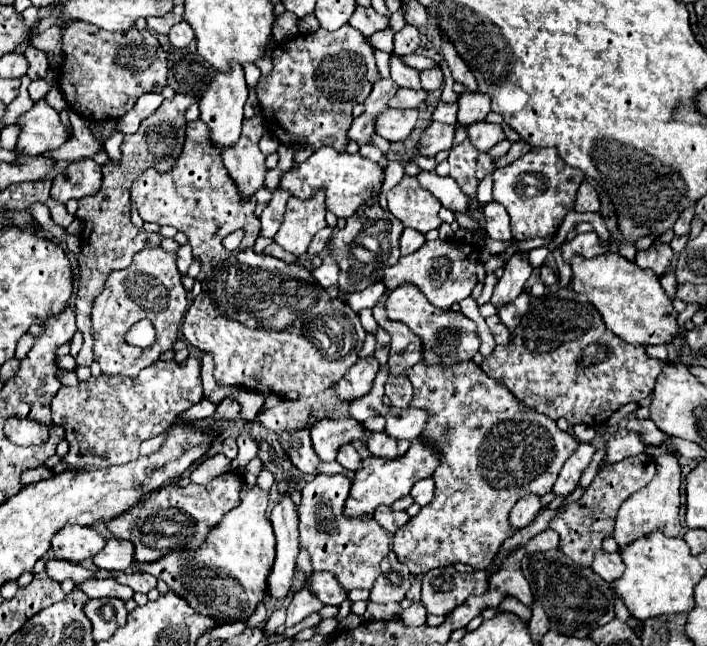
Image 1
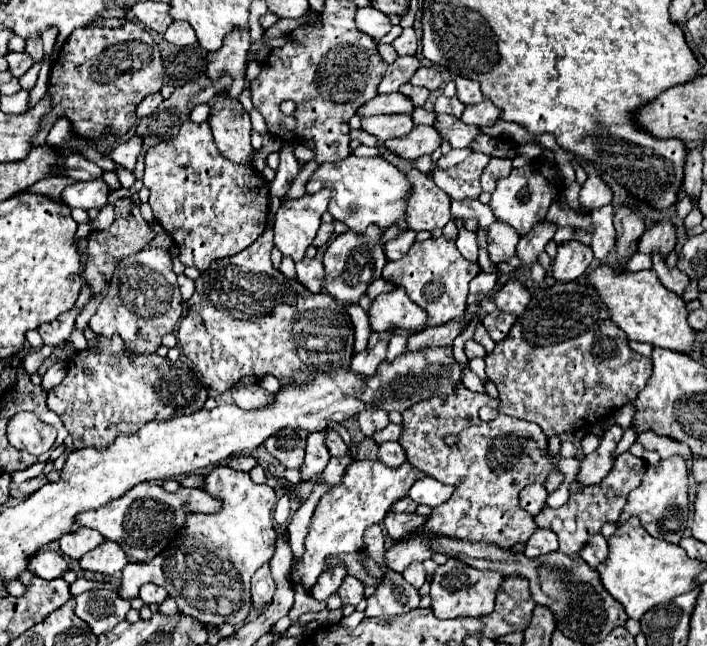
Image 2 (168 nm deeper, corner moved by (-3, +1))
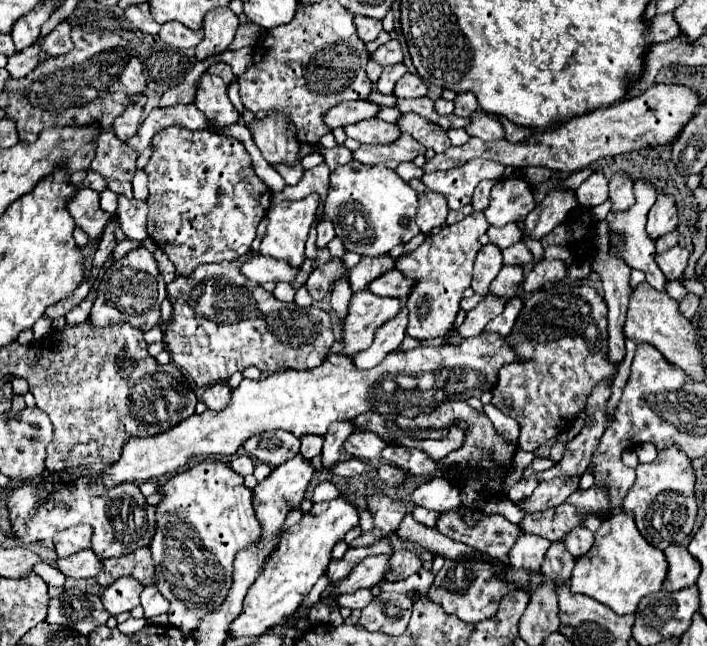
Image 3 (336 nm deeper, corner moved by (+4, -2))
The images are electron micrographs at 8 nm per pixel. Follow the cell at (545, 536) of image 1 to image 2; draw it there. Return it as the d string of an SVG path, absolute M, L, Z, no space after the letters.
M538 528L532 538L526 542L526 548L524 548L524 554L528 558L538 558L542 554L548 554L548 552L556 552L558 550L558 538L556 534L552 534L552 530L542 530Z

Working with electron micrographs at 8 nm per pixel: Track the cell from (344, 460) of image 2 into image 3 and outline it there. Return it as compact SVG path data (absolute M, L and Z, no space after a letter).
M341 421L341 423L333 423L329 427L329 433L325 435L325 443L323 443L323 453L321 453L321 461L323 467L333 467L339 461L343 443L347 441L347 437L355 431L353 423L349 421Z

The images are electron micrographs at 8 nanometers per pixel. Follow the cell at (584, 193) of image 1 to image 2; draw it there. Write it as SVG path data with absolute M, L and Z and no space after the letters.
M588 176L584 186L580 188L580 204L588 210L606 206L612 202L612 190L600 176Z

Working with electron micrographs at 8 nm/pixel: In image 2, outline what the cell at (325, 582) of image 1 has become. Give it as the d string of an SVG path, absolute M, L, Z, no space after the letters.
M346 576L340 590L338 590L338 594L340 594L344 604L358 606L360 600L364 600L364 584L354 576Z

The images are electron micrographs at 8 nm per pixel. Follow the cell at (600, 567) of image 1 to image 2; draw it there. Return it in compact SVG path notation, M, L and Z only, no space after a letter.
M602 534L592 536L584 544L584 548L580 550L580 558L586 560L592 568L596 568L600 562L604 562L606 556L608 556L608 544L606 544L606 538Z

